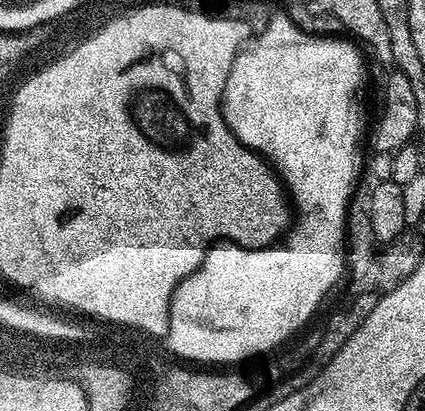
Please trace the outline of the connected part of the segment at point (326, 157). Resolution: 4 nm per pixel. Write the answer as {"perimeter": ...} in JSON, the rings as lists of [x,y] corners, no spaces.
{"perimeter":[[[272,18],[269,22],[268,29],[264,32],[259,33],[251,42],[245,43],[244,47],[241,48],[240,53],[236,55],[234,58],[234,62],[230,66],[230,70],[228,71],[228,77],[226,78],[226,86],[224,87],[224,99],[222,101],[222,107],[224,110],[224,120],[230,126],[230,130],[241,140],[247,148],[252,149],[254,152],[259,152],[261,156],[264,157],[265,160],[268,161],[269,165],[273,169],[278,170],[278,175],[286,189],[287,195],[290,197],[291,203],[294,205],[294,223],[289,227],[286,235],[279,242],[266,247],[266,248],[241,248],[239,244],[233,244],[231,242],[217,242],[211,247],[209,247],[208,253],[204,255],[204,261],[200,263],[198,266],[198,270],[194,270],[190,273],[189,276],[183,280],[178,287],[174,290],[174,294],[172,295],[172,301],[170,302],[170,306],[168,307],[168,316],[174,316],[174,322],[204,322],[204,330],[214,330],[214,352],[216,352],[216,348],[218,348],[218,352],[244,352],[247,354],[249,358],[255,358],[259,352],[268,352],[271,348],[276,348],[279,346],[283,340],[288,340],[292,335],[295,334],[296,331],[299,330],[300,327],[303,326],[304,323],[307,322],[308,319],[311,318],[312,315],[316,312],[316,307],[319,306],[320,303],[323,302],[324,299],[328,296],[328,291],[331,290],[332,287],[335,286],[336,283],[341,280],[346,272],[346,262],[344,266],[344,219],[348,216],[348,203],[352,200],[352,191],[357,191],[358,188],[358,177],[362,172],[362,156],[360,160],[360,131],[363,130],[364,124],[360,121],[360,75],[364,72],[364,60],[360,57],[361,49],[357,47],[355,43],[351,39],[344,40],[348,38],[333,38],[331,35],[315,35],[311,31],[301,30],[295,26],[288,18],[282,18],[282,20],[278,20],[278,18]]]}

